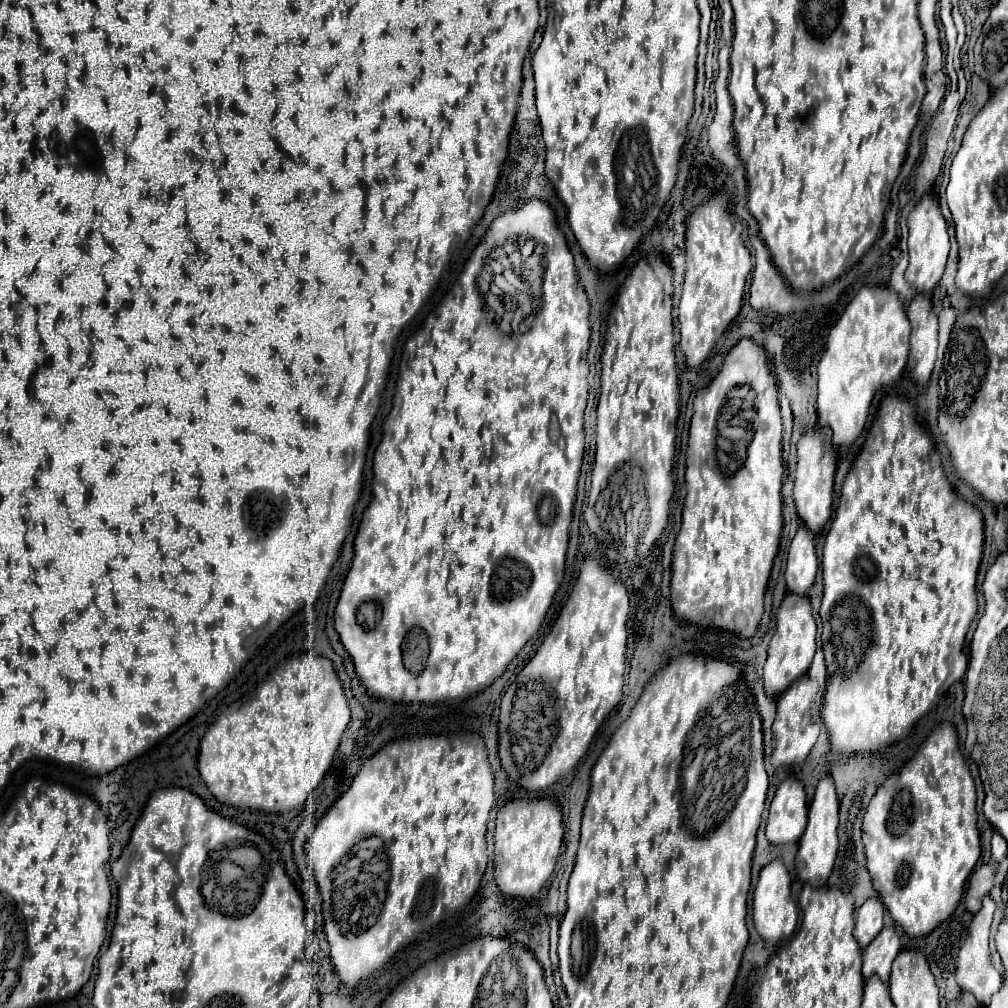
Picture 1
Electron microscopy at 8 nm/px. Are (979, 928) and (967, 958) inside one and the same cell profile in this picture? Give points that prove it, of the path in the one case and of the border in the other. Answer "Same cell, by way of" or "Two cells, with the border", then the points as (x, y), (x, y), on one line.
Same cell, by way of (976, 944)

